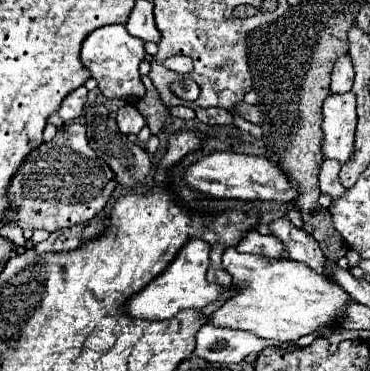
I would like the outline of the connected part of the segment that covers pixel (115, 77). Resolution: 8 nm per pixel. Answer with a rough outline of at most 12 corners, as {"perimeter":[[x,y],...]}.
{"perimeter":[[124,24],[82,44],[82,64],[106,98],[144,98],[144,40]]}

